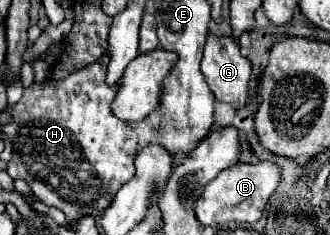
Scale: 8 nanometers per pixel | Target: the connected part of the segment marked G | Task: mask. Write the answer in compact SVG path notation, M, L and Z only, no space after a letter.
M213 35L207 37L207 45L203 51L203 61L201 61L201 73L217 101L229 103L235 109L245 107L249 77L251 77L251 63L239 53L239 45L231 37L213 37Z

